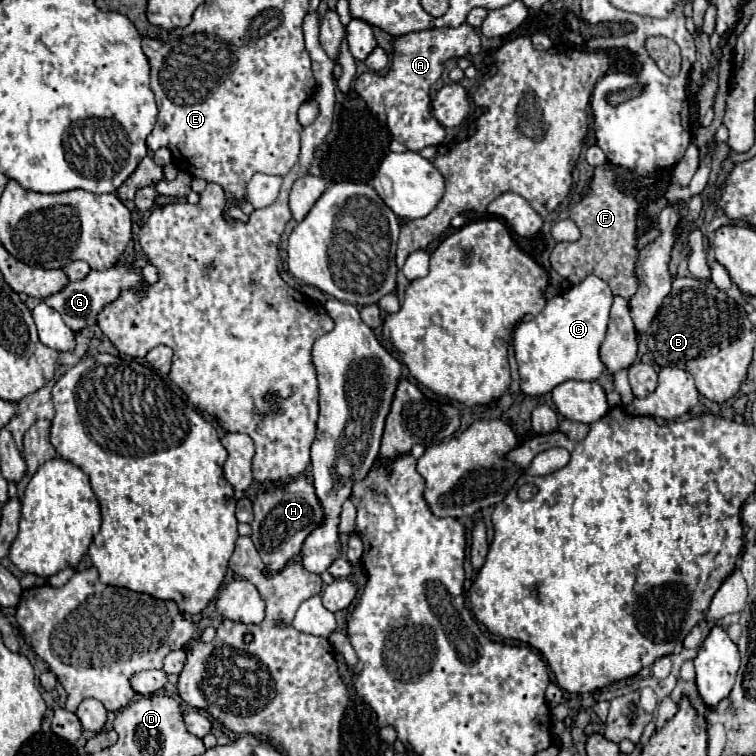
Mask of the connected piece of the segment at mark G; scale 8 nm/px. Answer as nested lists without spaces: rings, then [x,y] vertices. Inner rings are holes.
[[[120,258],[112,268],[108,270],[90,270],[82,280],[76,280],[76,282],[68,282],[60,292],[44,298],[44,304],[54,308],[62,320],[66,322],[66,326],[74,332],[80,332],[80,330],[86,330],[90,326],[96,324],[96,318],[98,314],[108,306],[112,304],[114,300],[120,298],[120,294],[124,290],[132,290],[132,292],[146,292],[148,284],[144,282],[144,276],[142,276],[142,270],[132,262],[132,260],[124,260]]]

